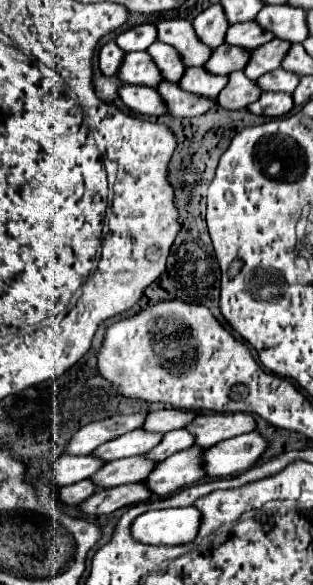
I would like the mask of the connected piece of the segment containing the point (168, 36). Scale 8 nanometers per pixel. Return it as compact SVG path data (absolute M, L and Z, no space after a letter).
M168 19L168 21L160 21L156 27L158 27L158 41L176 47L188 67L204 65L210 59L212 49L202 41L198 41L198 35L194 33L190 21Z

